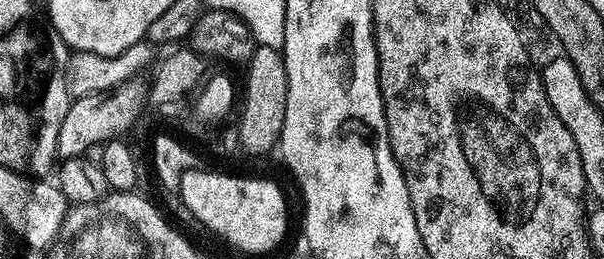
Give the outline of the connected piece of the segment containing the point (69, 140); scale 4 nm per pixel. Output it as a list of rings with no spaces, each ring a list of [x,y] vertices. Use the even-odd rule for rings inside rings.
[[[139,80],[123,82],[115,90],[106,94],[90,94],[84,98],[75,98],[71,103],[69,112],[61,124],[59,133],[59,148],[57,151],[60,159],[84,157],[89,144],[97,142],[108,143],[123,136],[123,133],[139,118],[139,113],[149,102],[149,90]]]

